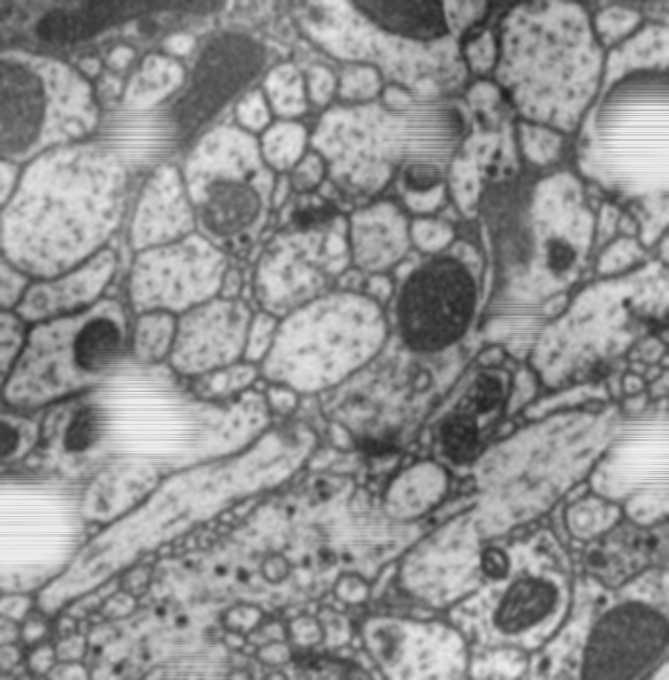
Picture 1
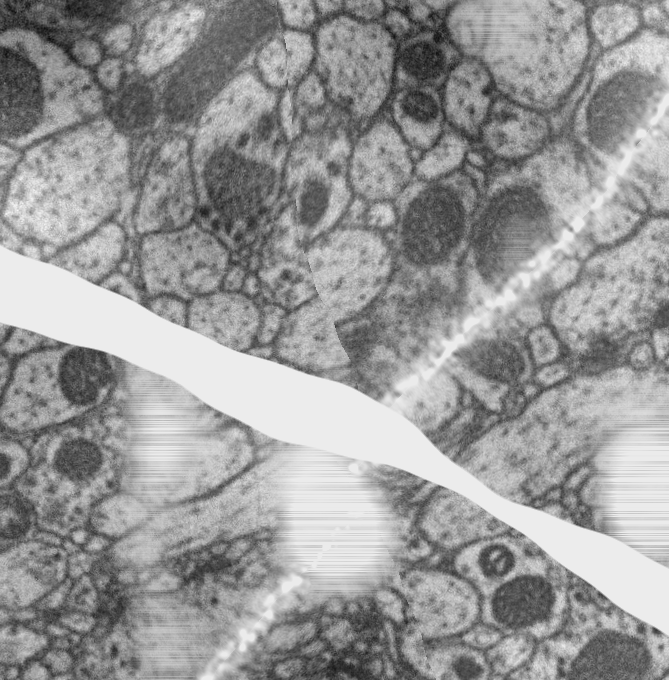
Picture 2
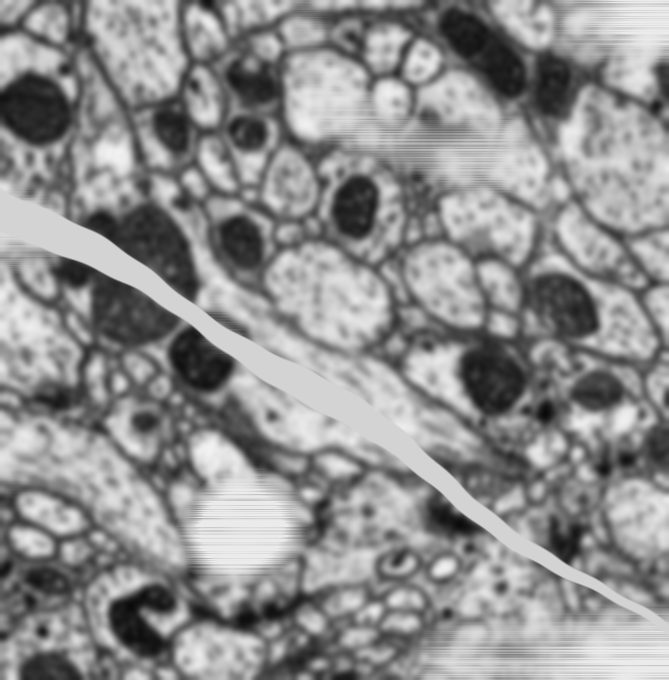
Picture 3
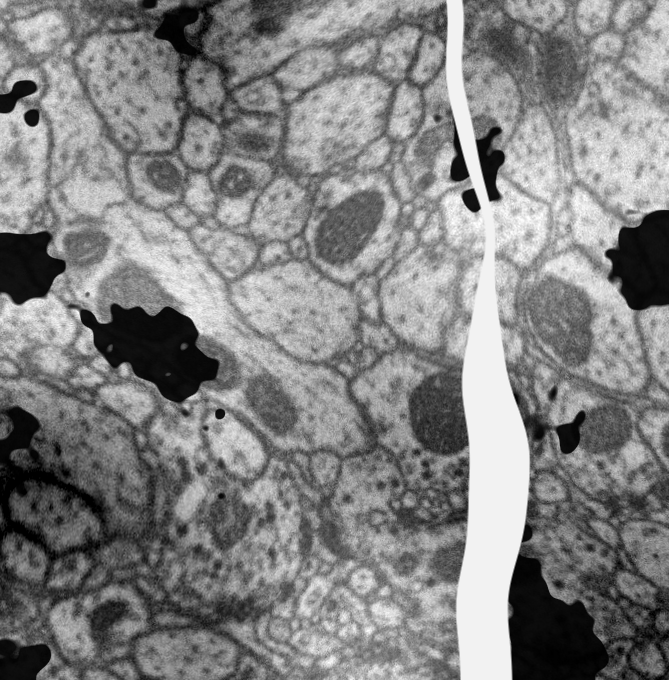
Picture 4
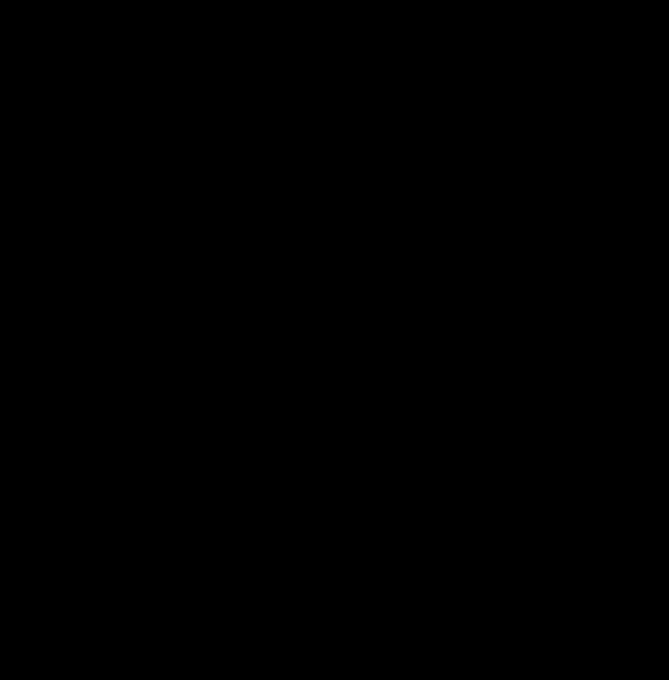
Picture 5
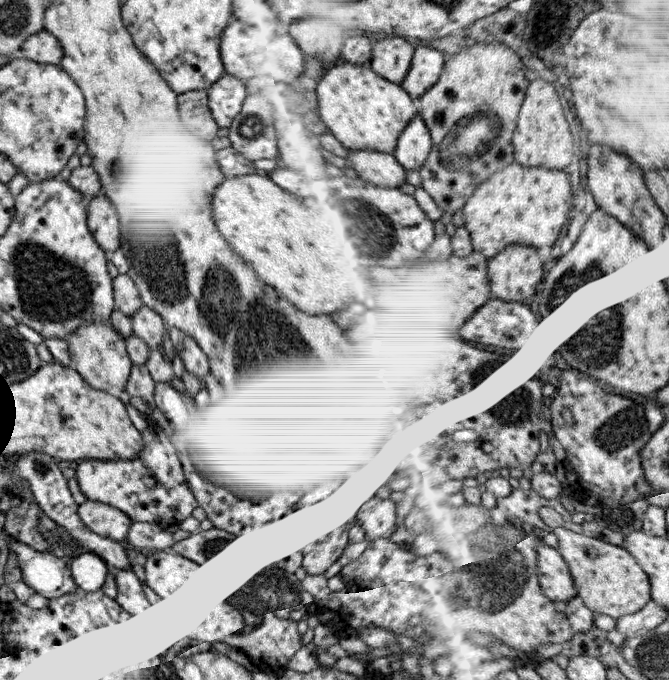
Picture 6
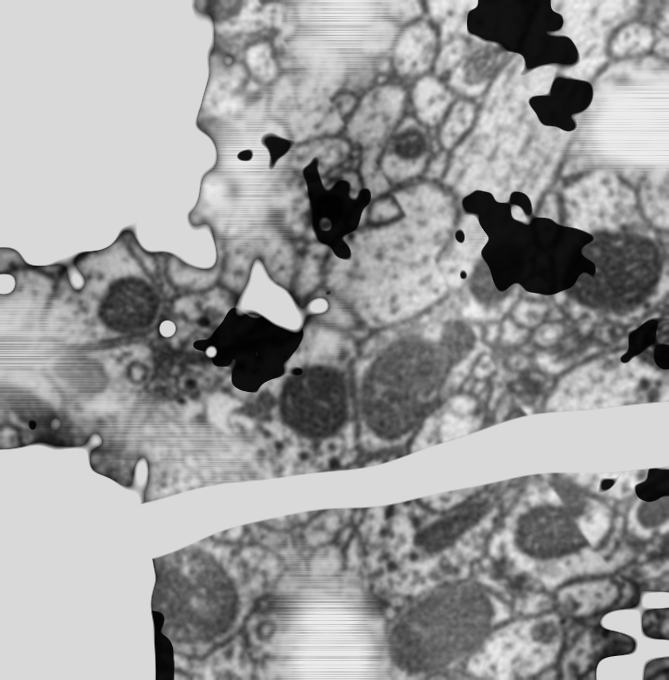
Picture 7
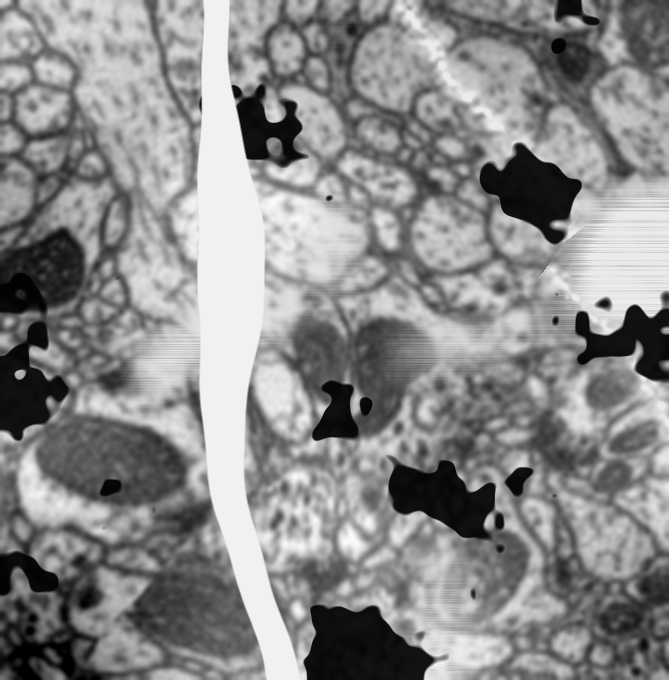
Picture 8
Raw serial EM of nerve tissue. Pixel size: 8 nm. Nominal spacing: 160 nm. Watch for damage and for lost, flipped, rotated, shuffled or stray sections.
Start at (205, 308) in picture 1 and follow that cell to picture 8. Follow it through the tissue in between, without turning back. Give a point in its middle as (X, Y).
(446, 240)

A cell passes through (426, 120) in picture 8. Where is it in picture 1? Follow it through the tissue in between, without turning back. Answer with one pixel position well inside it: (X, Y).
(285, 143)

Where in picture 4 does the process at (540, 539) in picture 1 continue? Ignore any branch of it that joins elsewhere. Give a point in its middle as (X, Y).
(92, 631)

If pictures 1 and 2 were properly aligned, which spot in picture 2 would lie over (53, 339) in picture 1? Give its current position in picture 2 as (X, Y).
(36, 374)

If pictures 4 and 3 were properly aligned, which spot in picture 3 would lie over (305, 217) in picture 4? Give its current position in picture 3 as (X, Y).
(315, 185)

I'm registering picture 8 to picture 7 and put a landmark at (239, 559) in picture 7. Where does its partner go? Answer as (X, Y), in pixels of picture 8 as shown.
(431, 543)

